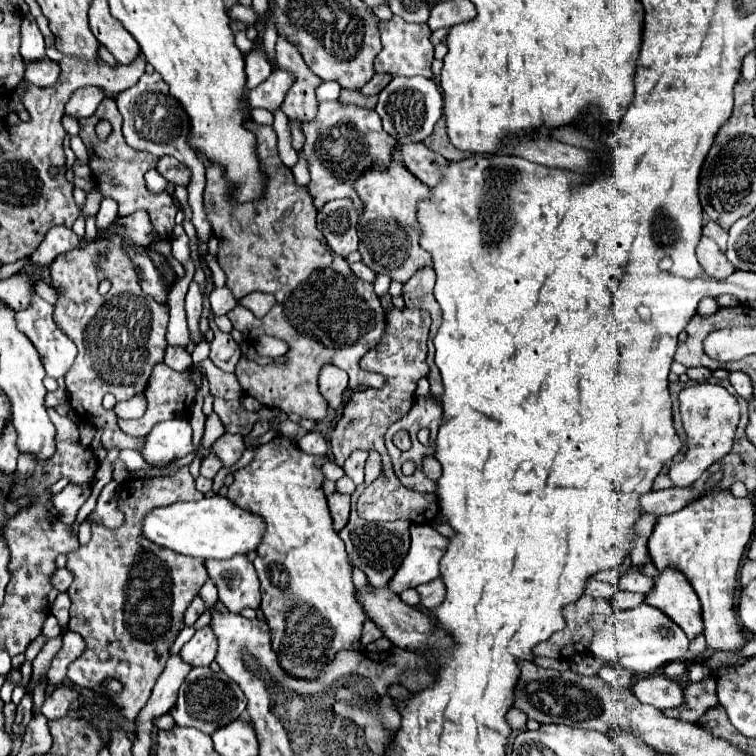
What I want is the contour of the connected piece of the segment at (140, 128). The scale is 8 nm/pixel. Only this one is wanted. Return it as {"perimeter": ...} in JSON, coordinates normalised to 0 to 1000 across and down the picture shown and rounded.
{"perimeter":[[[206,94],[201,99],[185,102],[177,115],[161,120],[153,128],[153,139],[156,139],[156,147],[164,155],[161,176],[164,176],[164,184],[167,184],[167,189],[172,194],[177,194],[183,200],[196,200],[196,202],[201,202],[206,208],[228,205],[238,216],[251,221],[254,239],[249,245],[249,271],[254,276],[254,298],[257,298],[259,311],[265,316],[265,337],[267,337],[270,351],[275,351],[272,348],[272,332],[275,332],[275,316],[280,313],[280,300],[278,300],[278,295],[272,290],[270,263],[267,263],[270,245],[272,245],[272,221],[270,221],[270,213],[262,210],[262,202],[249,189],[251,157],[249,157],[246,147],[241,142],[235,142],[235,134],[230,128],[225,128],[220,107]]]}

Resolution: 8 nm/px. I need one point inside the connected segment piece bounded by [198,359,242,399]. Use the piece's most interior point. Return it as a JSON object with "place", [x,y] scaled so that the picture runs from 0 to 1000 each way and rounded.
{"place":[294,508]}

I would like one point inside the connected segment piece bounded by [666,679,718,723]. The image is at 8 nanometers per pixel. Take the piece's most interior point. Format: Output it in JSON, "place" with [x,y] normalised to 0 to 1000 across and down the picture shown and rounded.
{"place":[923,929]}

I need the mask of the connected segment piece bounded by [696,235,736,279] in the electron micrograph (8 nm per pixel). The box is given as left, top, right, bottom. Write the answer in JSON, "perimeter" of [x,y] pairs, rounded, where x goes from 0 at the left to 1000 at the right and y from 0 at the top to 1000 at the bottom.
{"perimeter":[[[929,311],[926,321],[921,327],[921,340],[923,340],[923,348],[931,353],[931,358],[939,366],[958,369],[974,358],[971,351],[966,351],[966,345],[960,343],[960,337],[950,329],[947,319],[934,311]]]}

